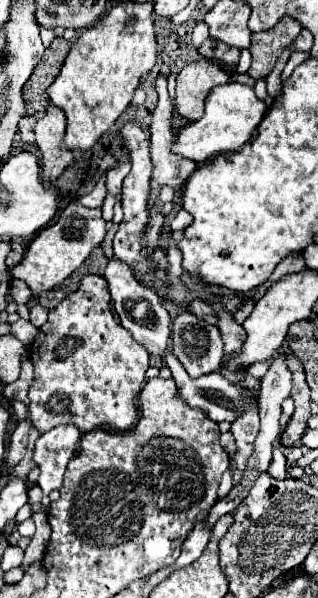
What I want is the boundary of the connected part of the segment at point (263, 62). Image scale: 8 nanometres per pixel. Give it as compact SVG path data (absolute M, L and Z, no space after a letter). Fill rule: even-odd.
M284 16L272 30L252 34L252 46L250 46L252 66L248 74L252 78L268 76L280 54L296 40L300 30L302 26L294 18Z

